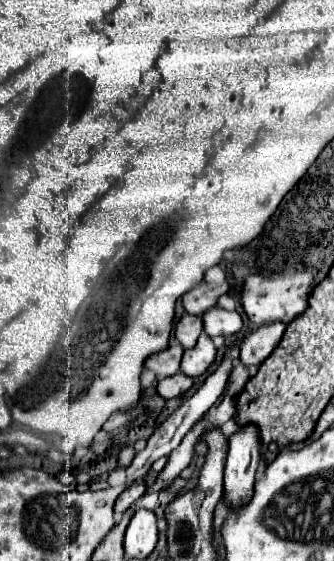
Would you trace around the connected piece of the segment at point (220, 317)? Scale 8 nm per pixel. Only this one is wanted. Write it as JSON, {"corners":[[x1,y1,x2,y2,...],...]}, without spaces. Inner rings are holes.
{"corners":[[210,308,204,316,204,332,214,338,214,336,232,336,242,328,242,318,238,312,228,312,224,308]]}

